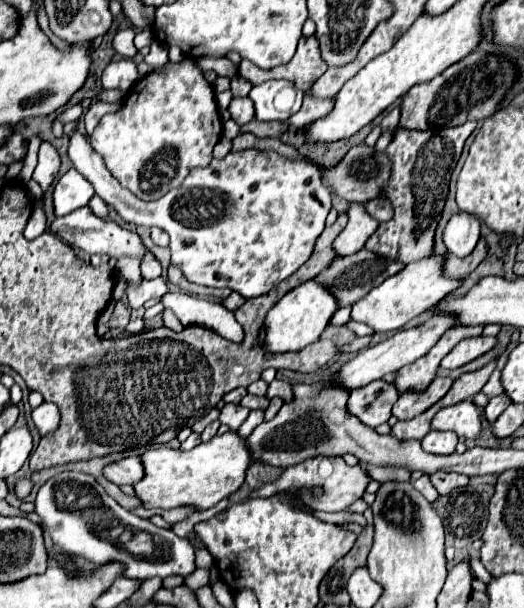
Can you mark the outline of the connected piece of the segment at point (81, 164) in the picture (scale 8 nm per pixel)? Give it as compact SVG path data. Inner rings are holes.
M73 127L69 139L69 159L73 161L73 167L93 183L95 193L125 221L143 227L161 227L169 233L171 265L179 267L191 283L205 287L229 287L247 299L271 291L309 259L315 239L321 235L331 211L331 191L323 185L315 163L309 163L307 159L285 159L273 151L265 153L247 149L229 153L225 159L213 159L207 167L193 169L181 187L171 189L157 201L143 201L121 187L107 167L103 167L103 157L91 151L89 139L77 127Z

